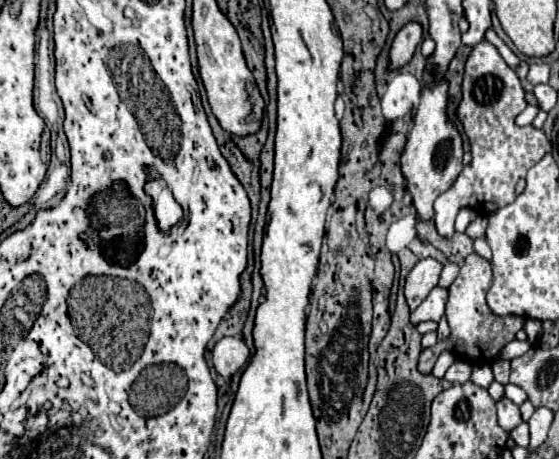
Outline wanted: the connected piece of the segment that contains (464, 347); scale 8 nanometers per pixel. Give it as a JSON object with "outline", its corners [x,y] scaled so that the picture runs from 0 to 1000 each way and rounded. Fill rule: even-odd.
{"outline":[[[843,551],[818,608],[810,612],[810,621],[803,625],[803,656],[800,656],[800,678],[796,691],[803,699],[807,712],[807,730],[796,743],[785,743],[775,756],[757,760],[753,778],[750,778],[750,808],[753,813],[771,813],[775,795],[782,786],[782,778],[789,773],[789,765],[807,765],[818,782],[828,782],[843,795],[878,795],[882,786],[893,782],[896,760],[921,739],[925,721],[932,721],[939,712],[939,695],[925,691],[925,686],[907,686],[907,691],[889,691],[875,678],[871,660],[868,660],[868,638],[878,625],[878,573],[864,560],[857,560],[853,551]]]}

